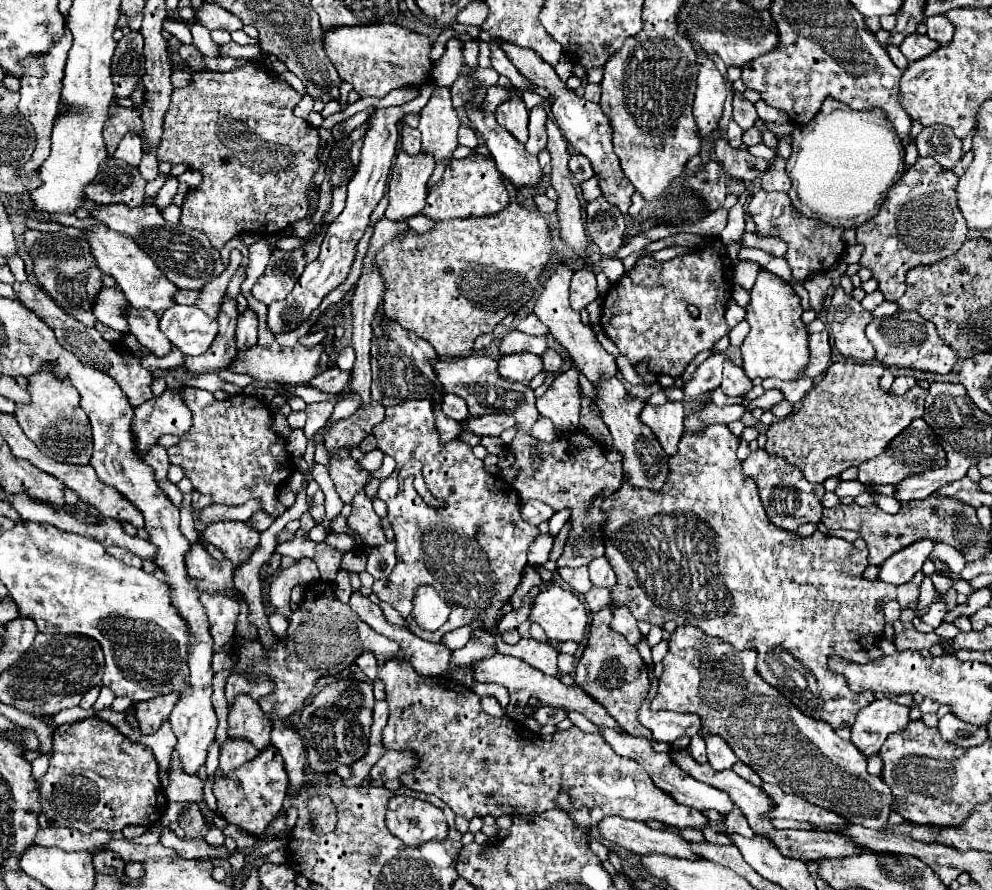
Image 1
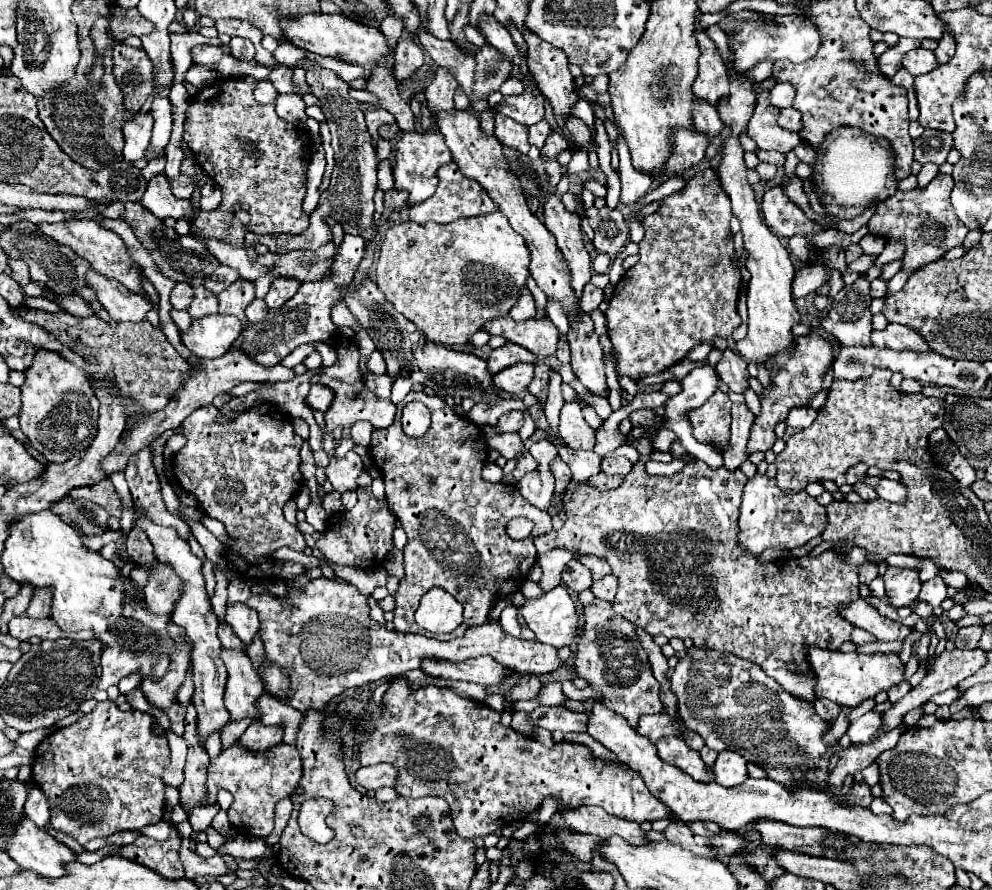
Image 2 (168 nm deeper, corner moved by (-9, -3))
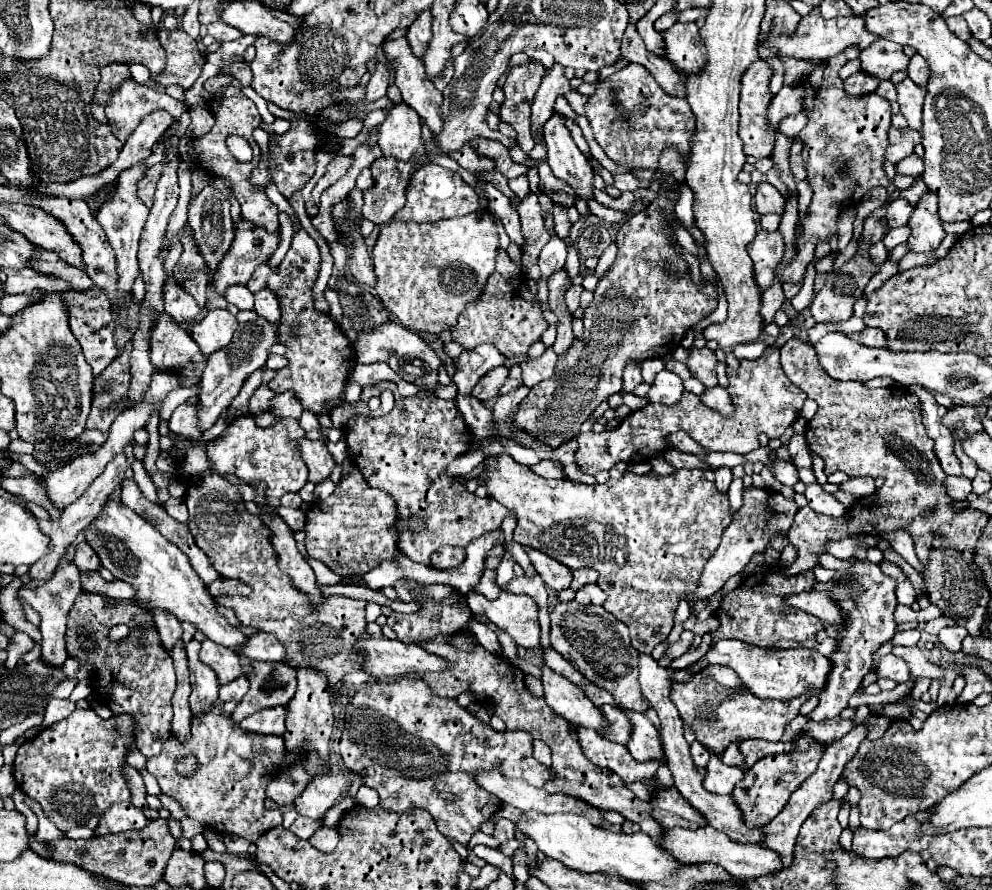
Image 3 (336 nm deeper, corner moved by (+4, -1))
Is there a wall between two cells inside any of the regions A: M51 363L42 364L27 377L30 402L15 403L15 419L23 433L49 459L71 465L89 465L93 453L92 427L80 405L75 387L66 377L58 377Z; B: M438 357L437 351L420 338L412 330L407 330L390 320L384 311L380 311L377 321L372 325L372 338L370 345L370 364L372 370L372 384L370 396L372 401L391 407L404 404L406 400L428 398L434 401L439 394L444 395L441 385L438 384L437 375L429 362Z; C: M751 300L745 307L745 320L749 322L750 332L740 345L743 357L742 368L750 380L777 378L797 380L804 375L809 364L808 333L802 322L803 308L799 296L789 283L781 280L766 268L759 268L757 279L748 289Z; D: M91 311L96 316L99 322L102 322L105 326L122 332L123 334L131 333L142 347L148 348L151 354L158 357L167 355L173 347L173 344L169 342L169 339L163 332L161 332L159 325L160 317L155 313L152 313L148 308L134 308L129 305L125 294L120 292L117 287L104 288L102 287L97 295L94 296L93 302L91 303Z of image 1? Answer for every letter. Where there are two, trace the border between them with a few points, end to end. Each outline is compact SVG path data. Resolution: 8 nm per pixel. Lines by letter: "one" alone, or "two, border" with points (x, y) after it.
A: one
B: one
C: one
D: two, border (128, 304), (122, 310), (128, 332)

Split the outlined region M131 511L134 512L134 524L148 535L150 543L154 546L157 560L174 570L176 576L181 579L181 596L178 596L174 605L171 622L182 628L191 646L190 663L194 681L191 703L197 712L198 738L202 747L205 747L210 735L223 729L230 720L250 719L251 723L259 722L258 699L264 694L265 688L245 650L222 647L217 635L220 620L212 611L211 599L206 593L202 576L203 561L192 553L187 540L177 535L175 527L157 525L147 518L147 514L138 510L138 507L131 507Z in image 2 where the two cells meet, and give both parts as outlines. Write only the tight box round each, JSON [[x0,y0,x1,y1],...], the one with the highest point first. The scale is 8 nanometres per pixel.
[[131,507,231,747],[220,648,265,723]]

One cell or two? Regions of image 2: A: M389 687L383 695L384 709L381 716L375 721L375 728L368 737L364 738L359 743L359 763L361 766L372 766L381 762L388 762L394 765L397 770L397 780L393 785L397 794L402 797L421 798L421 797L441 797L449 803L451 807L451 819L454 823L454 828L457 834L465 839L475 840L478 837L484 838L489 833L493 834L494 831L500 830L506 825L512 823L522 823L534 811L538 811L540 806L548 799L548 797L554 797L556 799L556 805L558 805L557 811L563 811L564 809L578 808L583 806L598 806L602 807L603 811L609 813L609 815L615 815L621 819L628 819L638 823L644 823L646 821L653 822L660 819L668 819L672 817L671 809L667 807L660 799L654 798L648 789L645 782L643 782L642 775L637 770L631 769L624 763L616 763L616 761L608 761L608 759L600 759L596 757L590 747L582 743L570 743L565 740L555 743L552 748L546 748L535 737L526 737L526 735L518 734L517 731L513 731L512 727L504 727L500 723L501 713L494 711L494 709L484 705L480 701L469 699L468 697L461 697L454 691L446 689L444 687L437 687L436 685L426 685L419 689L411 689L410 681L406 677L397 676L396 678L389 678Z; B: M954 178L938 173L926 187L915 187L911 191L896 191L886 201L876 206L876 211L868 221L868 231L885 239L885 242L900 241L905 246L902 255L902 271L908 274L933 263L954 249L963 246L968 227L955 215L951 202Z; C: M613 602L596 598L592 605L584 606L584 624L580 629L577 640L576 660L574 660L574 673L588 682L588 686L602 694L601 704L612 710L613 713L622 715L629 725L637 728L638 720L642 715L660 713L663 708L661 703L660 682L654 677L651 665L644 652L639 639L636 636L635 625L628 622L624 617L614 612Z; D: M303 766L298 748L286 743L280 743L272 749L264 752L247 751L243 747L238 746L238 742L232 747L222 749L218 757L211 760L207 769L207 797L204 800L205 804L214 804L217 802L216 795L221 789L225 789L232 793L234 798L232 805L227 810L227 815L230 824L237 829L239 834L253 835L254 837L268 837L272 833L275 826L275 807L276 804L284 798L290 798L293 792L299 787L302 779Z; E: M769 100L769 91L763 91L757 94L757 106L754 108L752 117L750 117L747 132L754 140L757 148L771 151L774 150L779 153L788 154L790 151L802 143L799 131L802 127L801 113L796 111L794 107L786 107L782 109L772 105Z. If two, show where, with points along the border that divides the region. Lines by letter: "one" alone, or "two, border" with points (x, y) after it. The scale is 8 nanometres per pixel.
A: one
B: one
C: one
D: one
E: two, border (779, 109), (776, 118), (777, 123), (787, 130), (798, 132)

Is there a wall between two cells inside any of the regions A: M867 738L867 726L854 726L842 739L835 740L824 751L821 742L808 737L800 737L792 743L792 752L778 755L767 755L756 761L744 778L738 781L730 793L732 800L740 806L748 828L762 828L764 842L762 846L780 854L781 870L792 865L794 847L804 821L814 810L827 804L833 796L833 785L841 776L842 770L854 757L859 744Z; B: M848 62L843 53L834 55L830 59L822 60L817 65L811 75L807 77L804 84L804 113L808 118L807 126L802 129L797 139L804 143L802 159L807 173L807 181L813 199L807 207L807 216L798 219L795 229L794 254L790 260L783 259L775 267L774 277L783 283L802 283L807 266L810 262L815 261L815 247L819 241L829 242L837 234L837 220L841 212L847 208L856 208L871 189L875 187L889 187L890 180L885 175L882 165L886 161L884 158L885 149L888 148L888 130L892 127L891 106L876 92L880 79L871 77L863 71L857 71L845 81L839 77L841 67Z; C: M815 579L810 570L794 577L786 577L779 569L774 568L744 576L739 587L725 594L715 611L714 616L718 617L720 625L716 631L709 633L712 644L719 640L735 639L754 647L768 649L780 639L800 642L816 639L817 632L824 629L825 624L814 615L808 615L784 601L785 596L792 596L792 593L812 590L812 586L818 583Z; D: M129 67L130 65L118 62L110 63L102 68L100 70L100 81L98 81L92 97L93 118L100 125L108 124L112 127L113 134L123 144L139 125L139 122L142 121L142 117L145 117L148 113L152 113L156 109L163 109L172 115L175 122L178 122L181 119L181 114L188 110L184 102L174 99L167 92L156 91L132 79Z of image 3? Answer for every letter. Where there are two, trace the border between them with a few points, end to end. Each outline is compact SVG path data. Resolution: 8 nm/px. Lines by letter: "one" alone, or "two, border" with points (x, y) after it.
A: two, border (824, 751), (818, 760), (815, 770), (789, 797), (780, 811), (761, 827)
B: two, border (844, 81), (844, 91), (849, 96), (856, 97), (864, 93), (875, 92)
C: one
D: two, border (130, 78), (123, 80), (110, 93), (110, 97), (105, 103), (103, 110), (108, 123)

